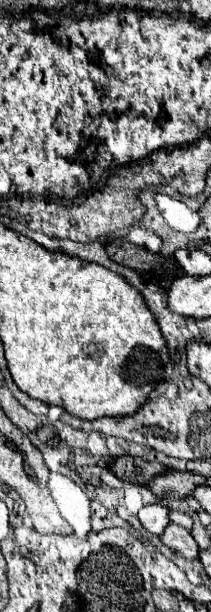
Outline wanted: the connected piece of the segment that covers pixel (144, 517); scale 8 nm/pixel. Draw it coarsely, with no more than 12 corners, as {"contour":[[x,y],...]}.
{"contour":[[144,506],[138,520],[150,534],[160,536],[170,524],[170,508]]}

